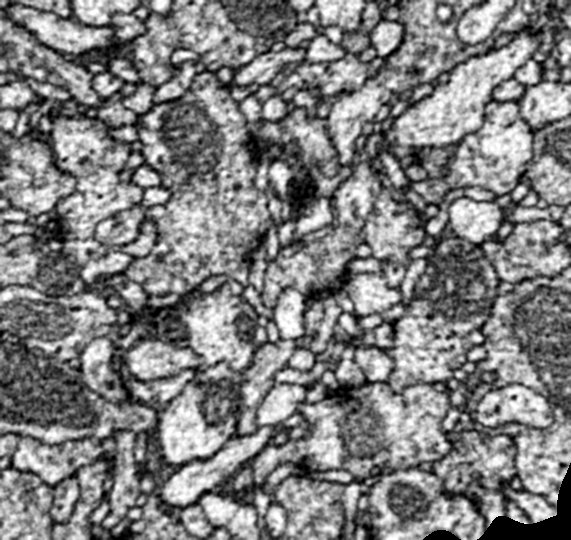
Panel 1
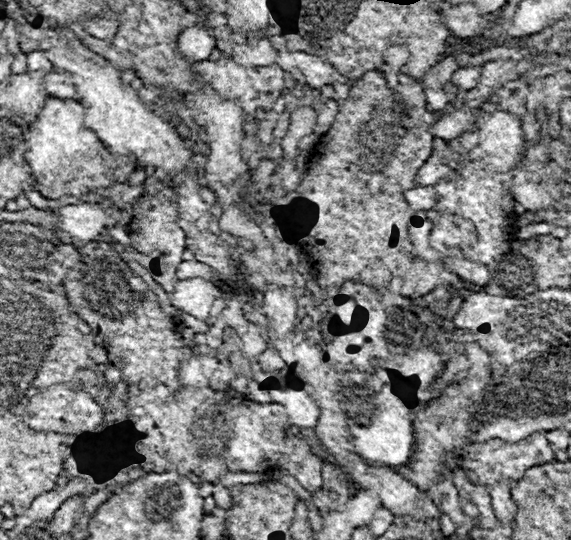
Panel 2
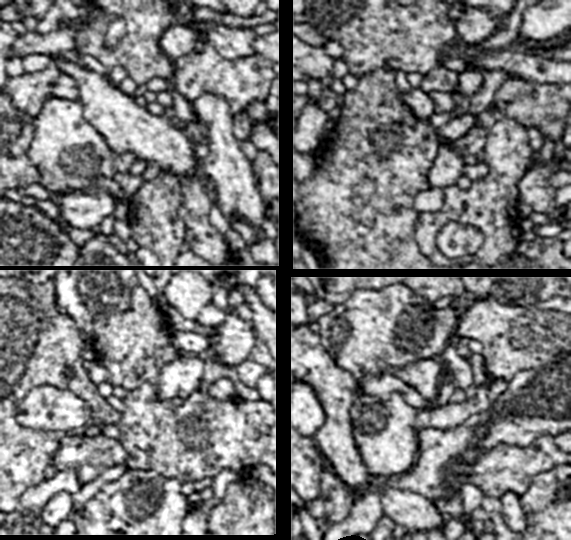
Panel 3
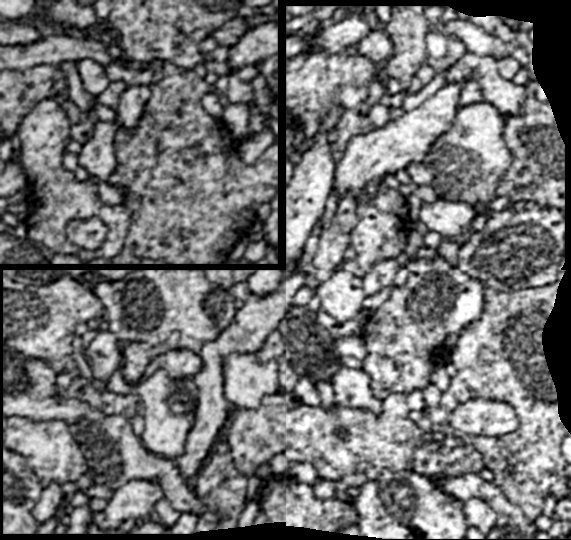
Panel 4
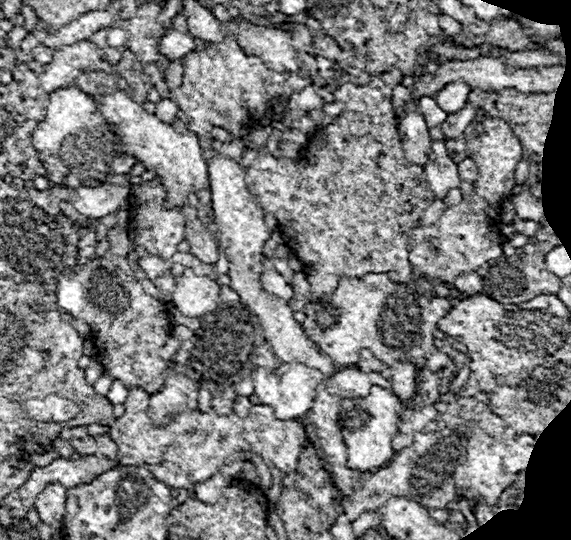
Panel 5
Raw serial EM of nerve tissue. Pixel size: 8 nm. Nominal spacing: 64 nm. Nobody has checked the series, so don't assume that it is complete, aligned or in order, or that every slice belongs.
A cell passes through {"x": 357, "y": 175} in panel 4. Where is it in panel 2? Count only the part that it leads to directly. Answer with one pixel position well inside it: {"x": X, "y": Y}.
{"x": 111, "y": 107}

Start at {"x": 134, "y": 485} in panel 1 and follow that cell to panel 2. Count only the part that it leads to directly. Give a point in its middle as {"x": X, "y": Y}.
{"x": 445, "y": 495}

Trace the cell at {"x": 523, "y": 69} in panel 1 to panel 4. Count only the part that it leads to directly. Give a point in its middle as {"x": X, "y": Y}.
{"x": 507, "y": 68}

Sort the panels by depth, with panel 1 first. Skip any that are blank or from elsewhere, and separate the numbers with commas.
1, 2, 3, 4, 5

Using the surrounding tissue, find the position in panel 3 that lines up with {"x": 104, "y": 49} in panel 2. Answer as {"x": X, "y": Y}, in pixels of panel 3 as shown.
{"x": 95, "y": 50}

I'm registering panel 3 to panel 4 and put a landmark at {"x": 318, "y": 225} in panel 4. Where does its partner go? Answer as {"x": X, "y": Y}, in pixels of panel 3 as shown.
{"x": 218, "y": 222}

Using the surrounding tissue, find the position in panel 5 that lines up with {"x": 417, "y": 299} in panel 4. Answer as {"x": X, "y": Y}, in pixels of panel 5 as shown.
{"x": 118, "y": 291}

